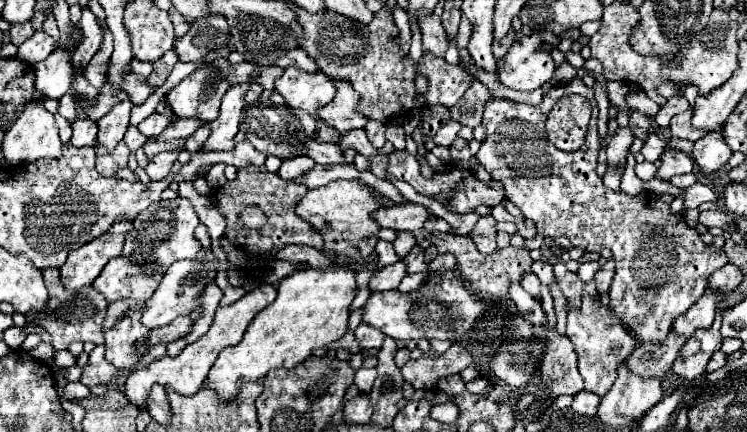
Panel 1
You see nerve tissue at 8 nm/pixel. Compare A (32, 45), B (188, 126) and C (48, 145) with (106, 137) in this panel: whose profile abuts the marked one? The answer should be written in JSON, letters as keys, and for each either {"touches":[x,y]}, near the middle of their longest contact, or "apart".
{"A":"apart","B":"apart","C":"apart"}

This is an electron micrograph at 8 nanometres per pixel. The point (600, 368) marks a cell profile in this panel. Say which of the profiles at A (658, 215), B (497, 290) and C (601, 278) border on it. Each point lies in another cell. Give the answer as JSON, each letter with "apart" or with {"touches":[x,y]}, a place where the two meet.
{"A":{"touches":[614,314]},"B":"apart","C":{"touches":[596,287]}}

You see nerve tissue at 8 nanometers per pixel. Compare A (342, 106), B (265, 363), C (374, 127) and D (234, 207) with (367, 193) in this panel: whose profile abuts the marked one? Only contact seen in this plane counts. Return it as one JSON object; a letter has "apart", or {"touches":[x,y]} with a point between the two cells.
{"A":"apart","B":{"touches":[337,259]},"C":"apart","D":{"touches":[309,222]}}

